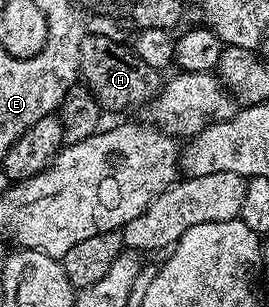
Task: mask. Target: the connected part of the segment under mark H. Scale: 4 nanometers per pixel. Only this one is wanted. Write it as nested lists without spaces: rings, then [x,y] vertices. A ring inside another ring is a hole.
[[[85,34],[80,50],[80,79],[85,87],[94,93],[101,108],[108,111],[124,111],[135,103],[143,104],[154,95],[160,94],[162,86],[161,72],[154,70],[142,57],[138,57],[131,46],[123,42]]]

